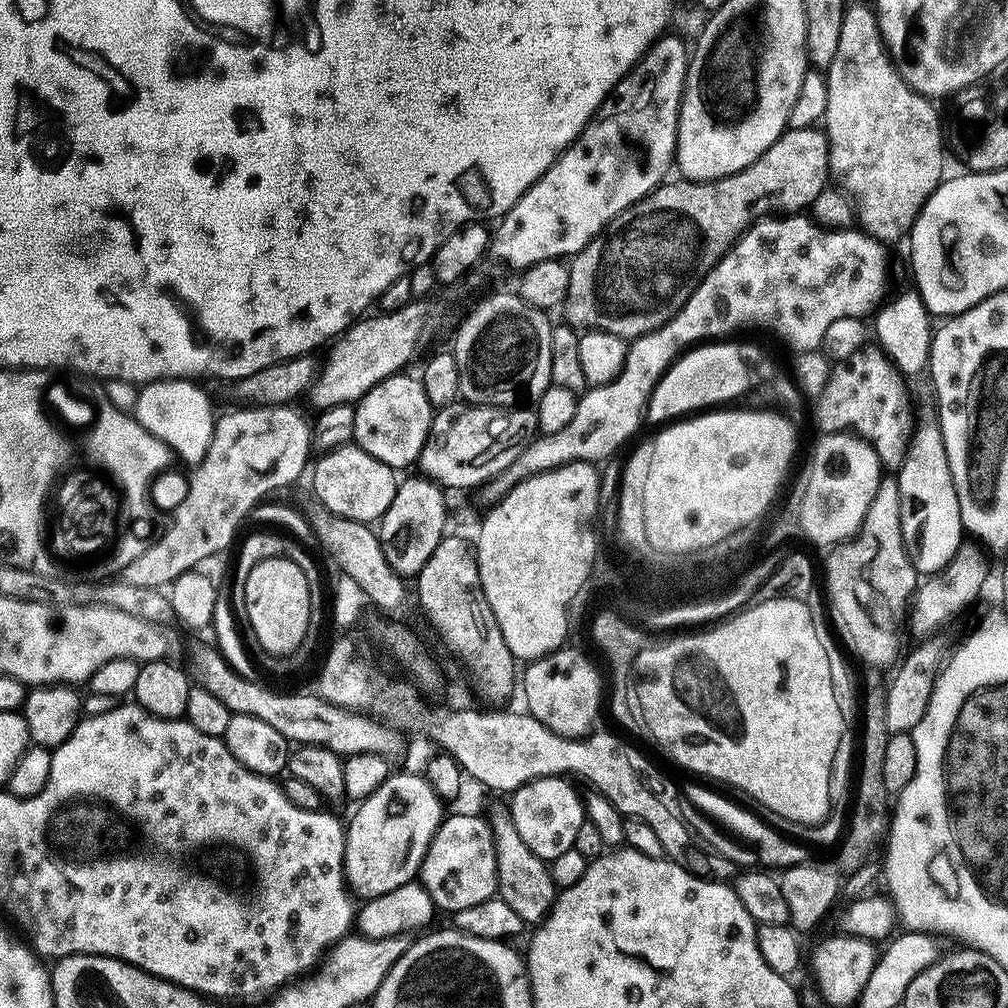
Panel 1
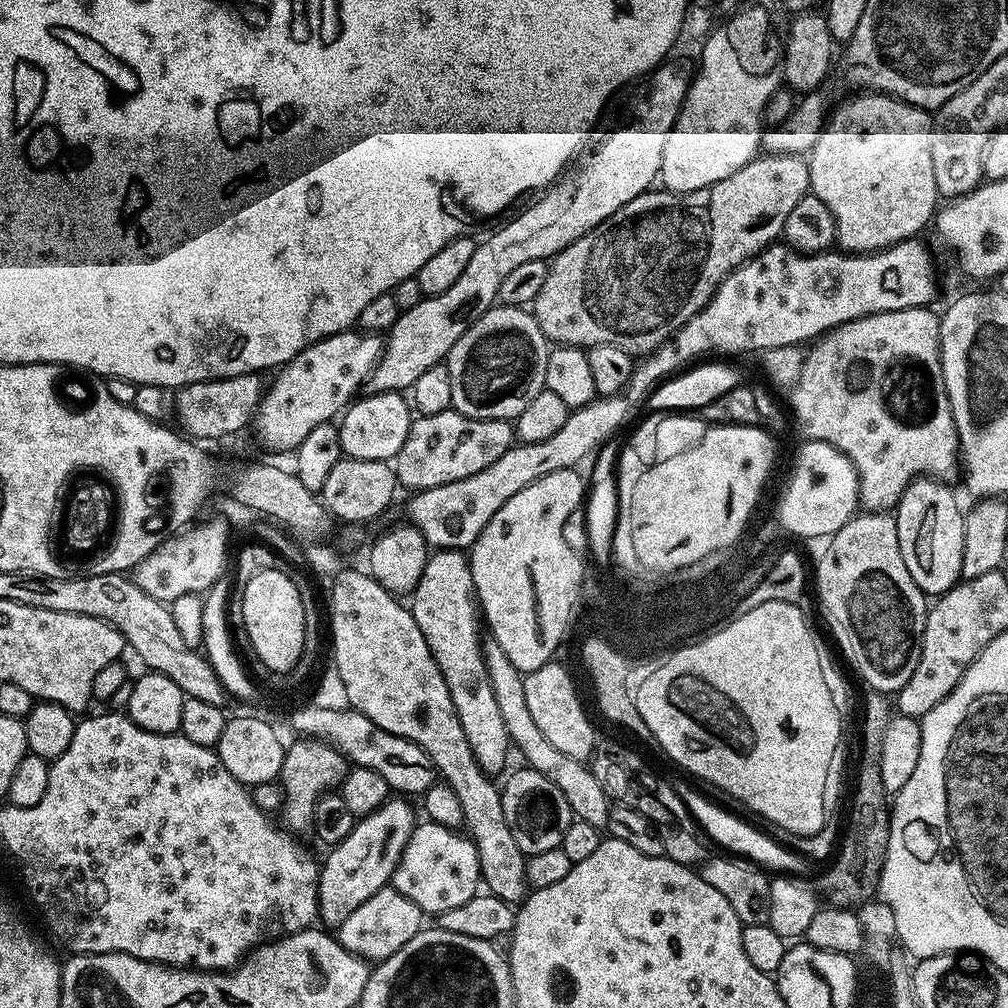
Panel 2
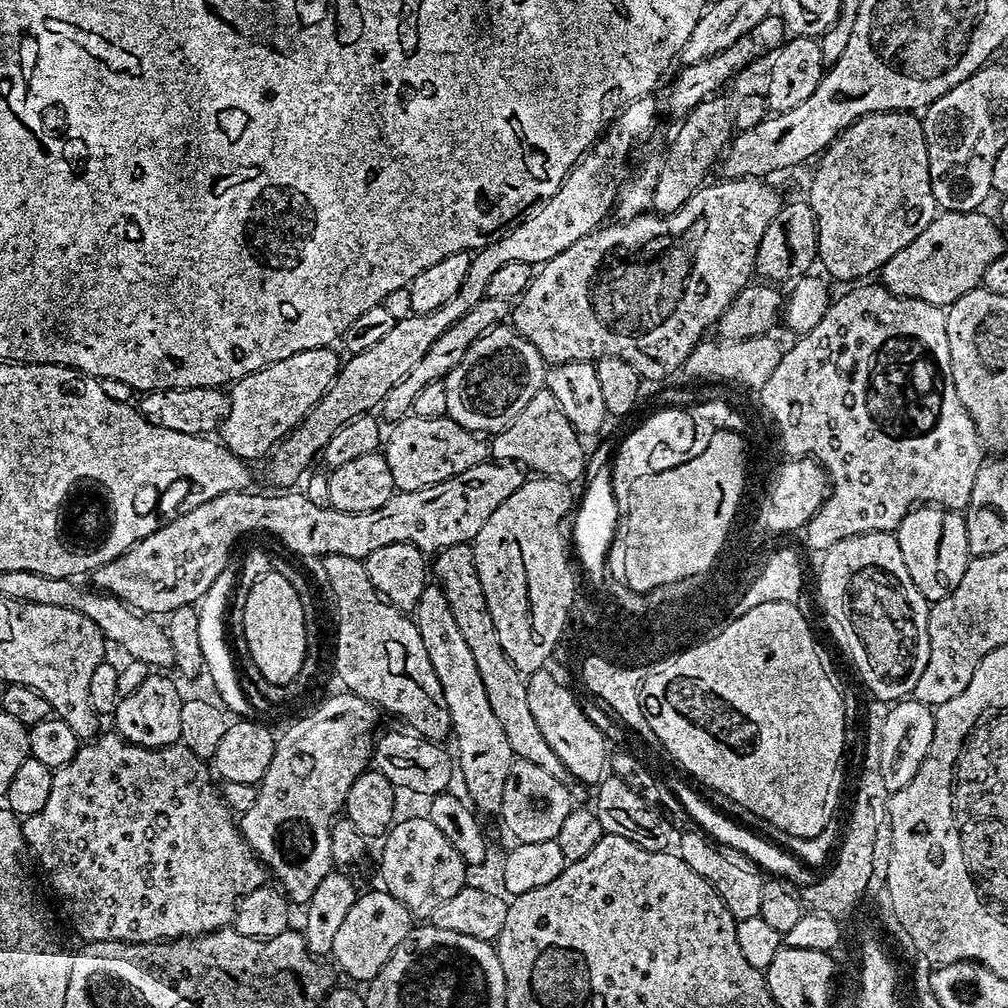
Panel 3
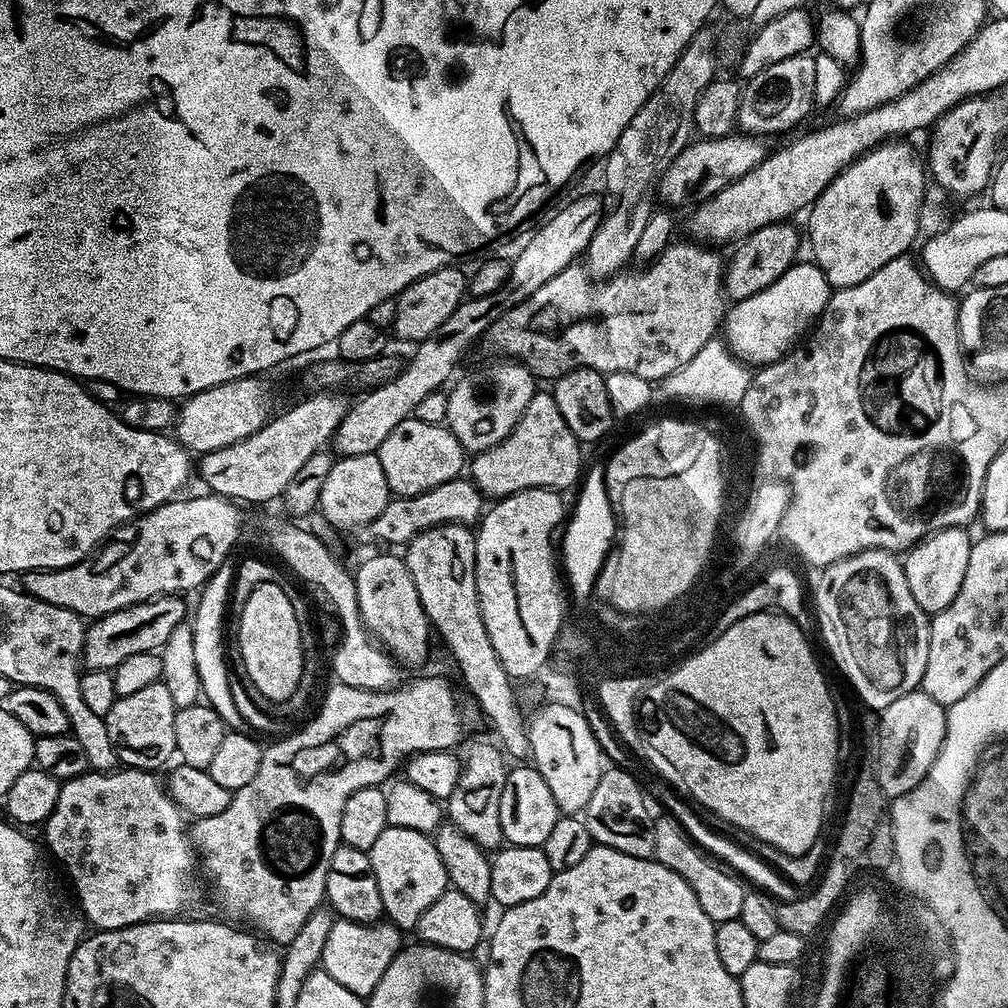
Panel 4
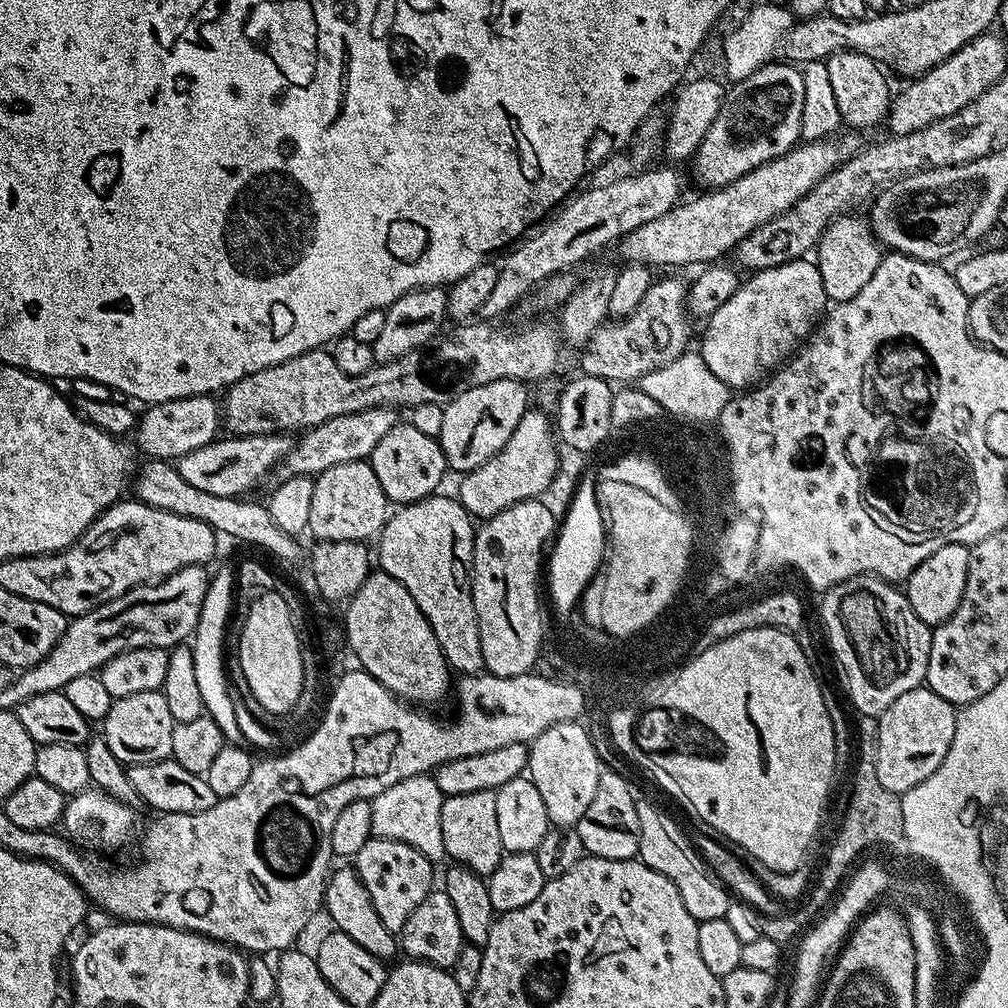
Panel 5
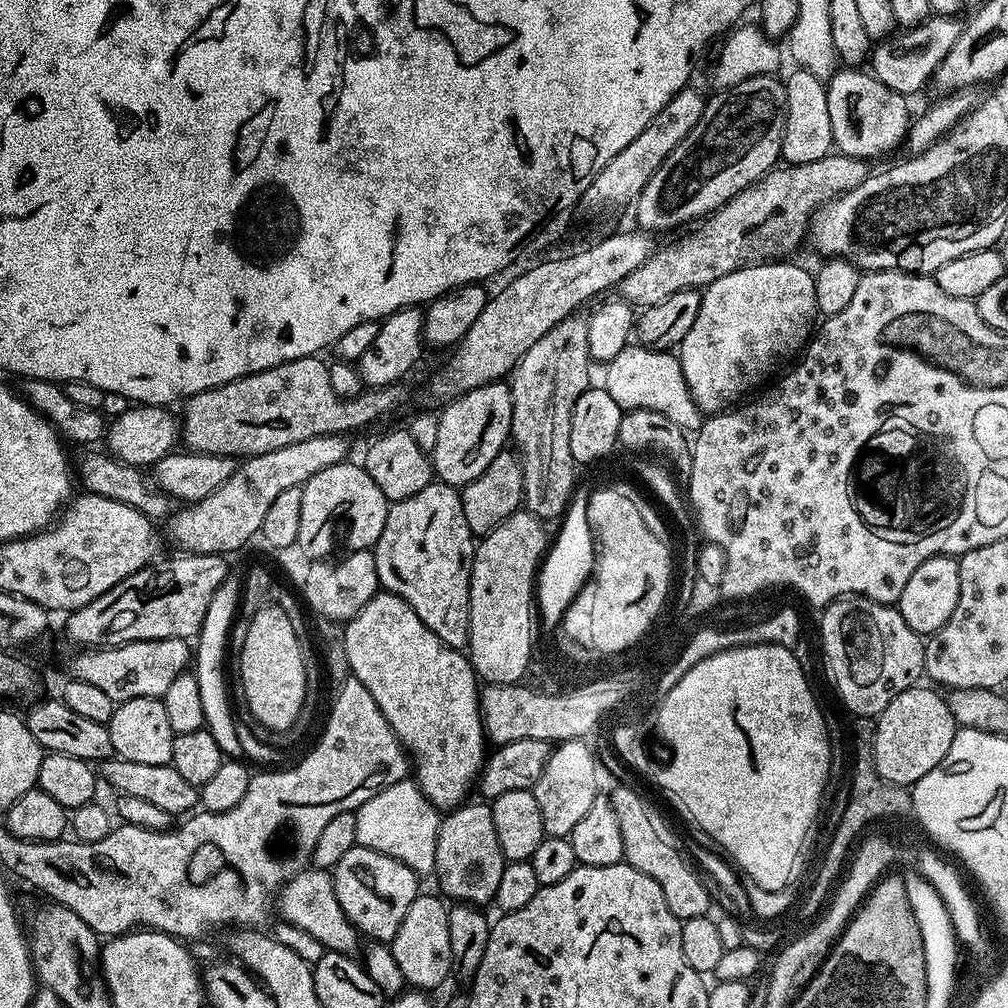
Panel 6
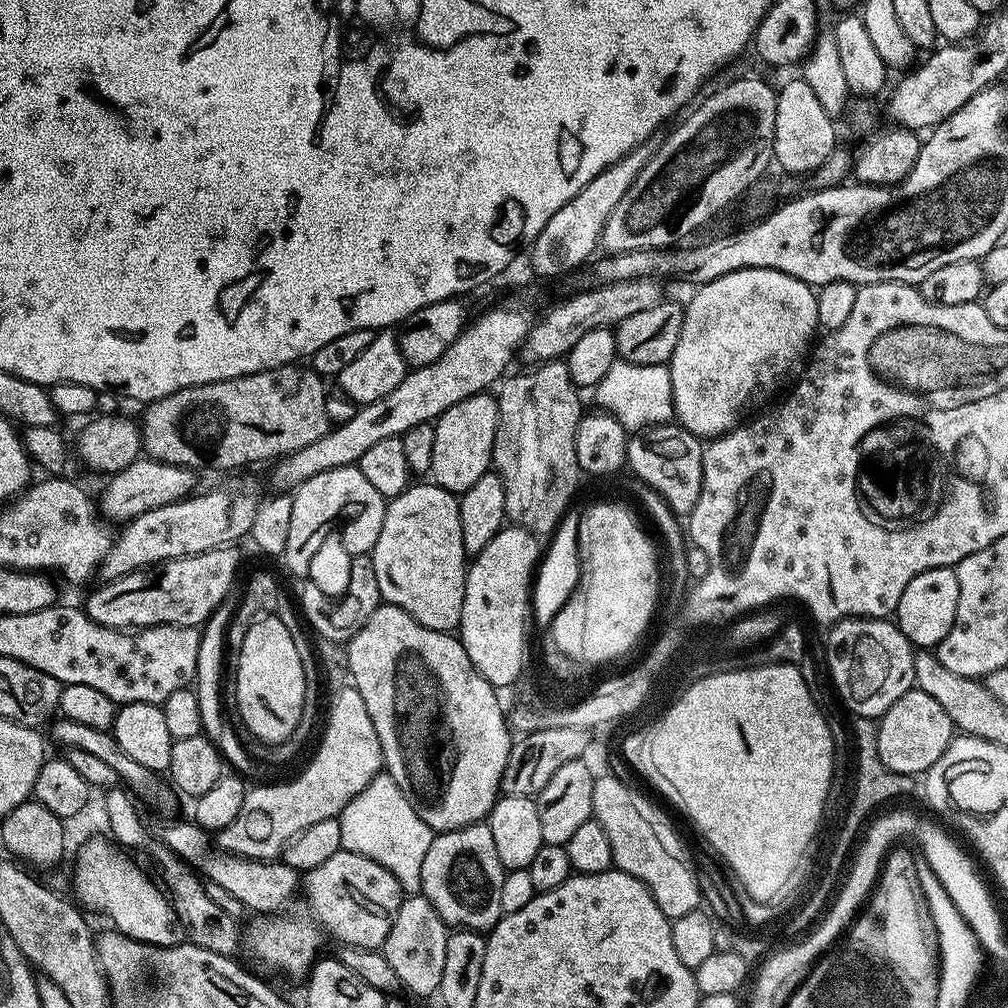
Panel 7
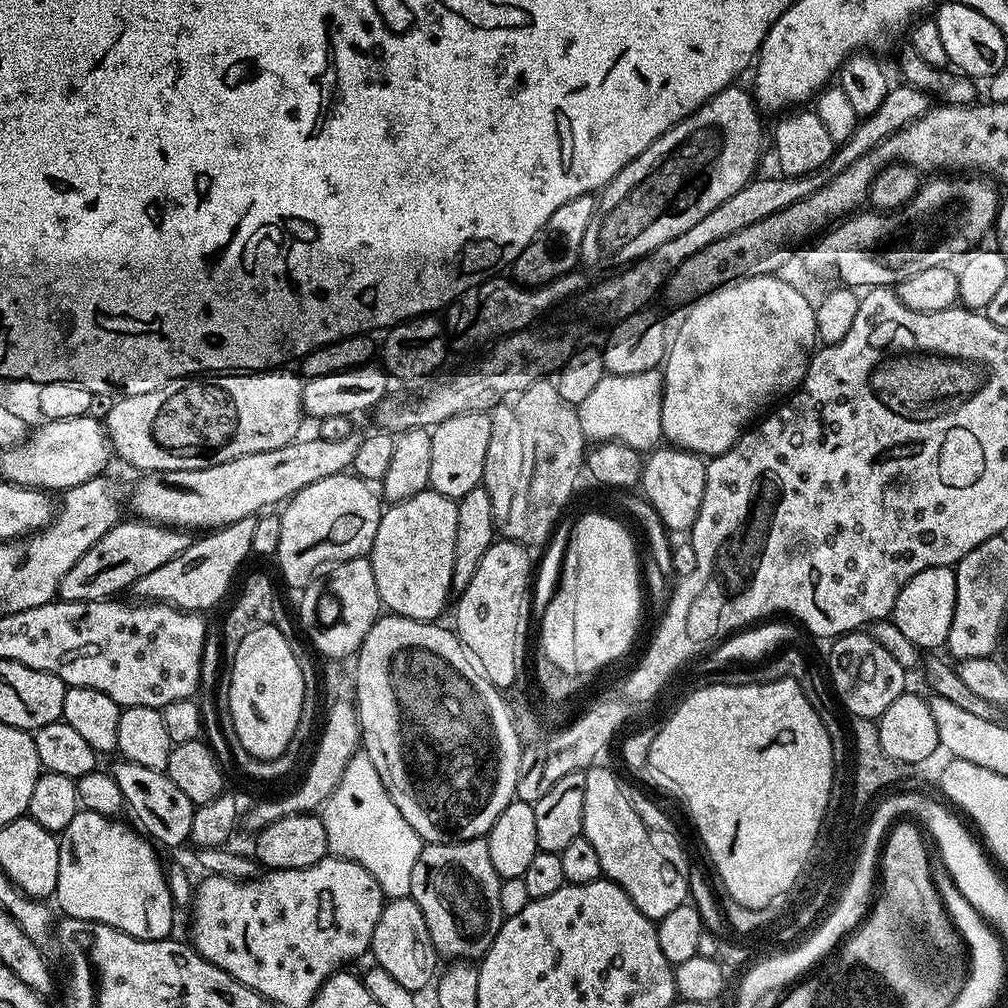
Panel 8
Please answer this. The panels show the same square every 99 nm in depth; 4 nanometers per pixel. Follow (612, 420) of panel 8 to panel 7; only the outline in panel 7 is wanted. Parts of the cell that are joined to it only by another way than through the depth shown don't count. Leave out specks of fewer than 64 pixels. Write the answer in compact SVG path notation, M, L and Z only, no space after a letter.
M617 360L594 389L597 404L630 432L665 424L675 417L671 369L665 364L636 364Z

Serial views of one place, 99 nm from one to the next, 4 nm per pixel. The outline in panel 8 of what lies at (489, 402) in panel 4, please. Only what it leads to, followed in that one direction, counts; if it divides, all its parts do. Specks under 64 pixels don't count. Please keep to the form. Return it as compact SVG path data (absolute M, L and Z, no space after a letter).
M475 412L474 414L458 414L454 418L446 418L446 422L436 425L431 429L432 441L430 442L430 488L431 491L459 498L470 494L470 490L481 487L486 466L486 450L490 446L490 430L492 429L492 417L487 412Z

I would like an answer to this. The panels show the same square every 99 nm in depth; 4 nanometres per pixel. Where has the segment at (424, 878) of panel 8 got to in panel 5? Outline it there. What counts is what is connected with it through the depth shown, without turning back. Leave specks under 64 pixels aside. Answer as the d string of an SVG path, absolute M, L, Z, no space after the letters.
M478 790L474 794L445 796L441 810L442 842L445 857L477 875L487 878L498 870L498 862L505 856L502 838L498 835L498 806L496 793Z

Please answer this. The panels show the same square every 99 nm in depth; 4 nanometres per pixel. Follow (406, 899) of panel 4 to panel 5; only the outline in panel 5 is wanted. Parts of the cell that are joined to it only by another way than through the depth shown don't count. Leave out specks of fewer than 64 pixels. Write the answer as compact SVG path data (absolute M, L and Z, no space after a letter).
M373 838L358 850L354 858L356 873L362 878L362 886L370 894L374 902L374 910L378 910L378 918L386 925L386 930L394 934L403 932L410 914L433 891L432 870L434 864L420 853L414 846L406 842Z

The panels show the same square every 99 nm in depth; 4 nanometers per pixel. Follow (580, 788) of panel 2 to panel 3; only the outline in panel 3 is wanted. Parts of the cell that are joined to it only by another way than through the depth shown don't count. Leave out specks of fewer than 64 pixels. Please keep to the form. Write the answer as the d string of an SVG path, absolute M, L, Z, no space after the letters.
M459 544L442 548L435 553L435 583L446 594L446 602L450 602L450 610L454 610L454 622L458 622L458 630L462 630L462 638L466 638L466 646L470 646L470 654L474 654L474 662L478 662L478 674L482 674L482 686L486 686L486 698L490 698L490 706L494 710L494 718L510 738L510 750L517 760L534 762L538 770L546 770L562 785L569 783L568 771L562 766L562 760L550 750L550 742L542 738L542 730L538 730L538 722L534 722L534 713L530 711L528 697L528 681L506 658L506 650L502 650L502 642L498 642L498 630L494 630L494 618L490 618L490 610L486 606L486 594L482 594L482 582L478 582L478 570L474 562L474 554L468 544Z

